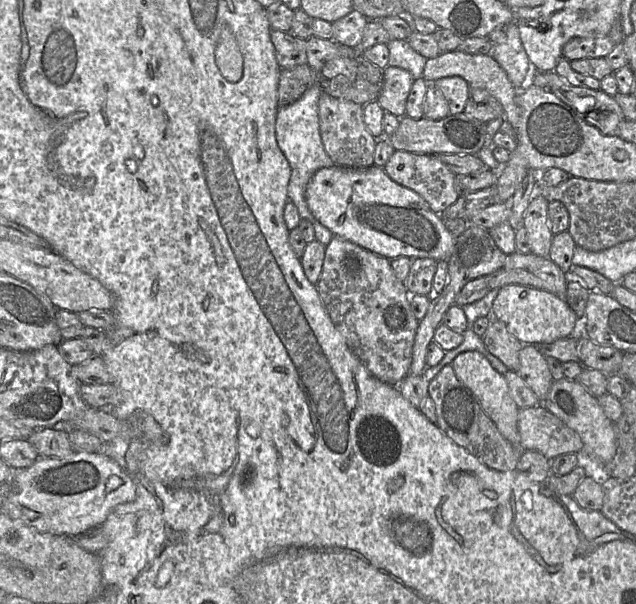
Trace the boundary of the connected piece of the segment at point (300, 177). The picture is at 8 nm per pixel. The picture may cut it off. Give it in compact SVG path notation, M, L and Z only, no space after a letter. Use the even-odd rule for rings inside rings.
M314 84L296 102L280 108L276 117L275 132L278 147L291 167L291 176L287 187L288 201L297 207L301 219L307 220L313 225L315 240L326 247L334 234L313 217L305 198L305 190L312 176L321 168L335 165L326 153L320 135L318 102L322 91L319 84Z

